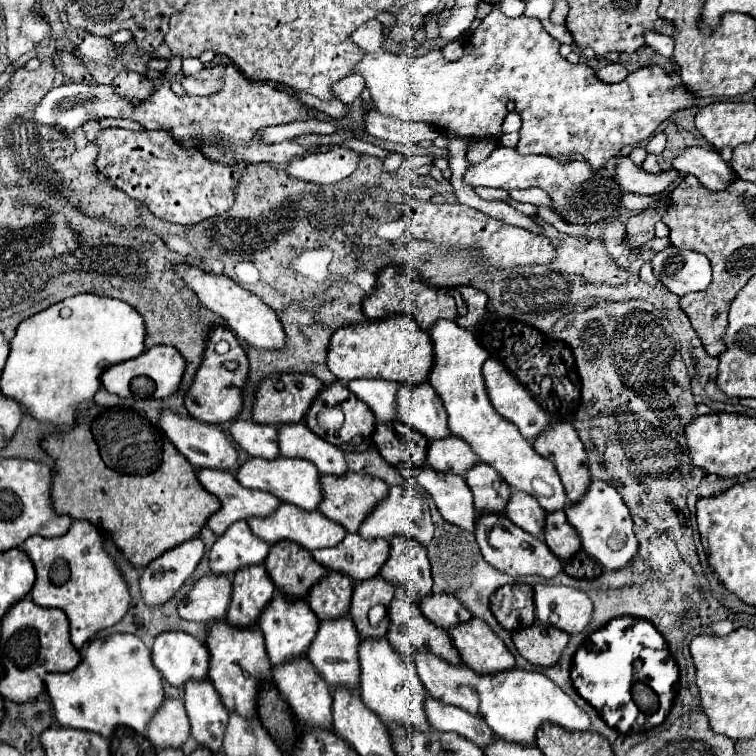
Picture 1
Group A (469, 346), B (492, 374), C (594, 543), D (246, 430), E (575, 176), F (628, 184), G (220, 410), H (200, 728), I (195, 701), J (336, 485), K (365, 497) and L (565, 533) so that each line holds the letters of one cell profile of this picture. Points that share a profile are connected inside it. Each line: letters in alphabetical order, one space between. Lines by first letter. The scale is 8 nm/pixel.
A
B
C
D
E
F
G
H I
J K
L

